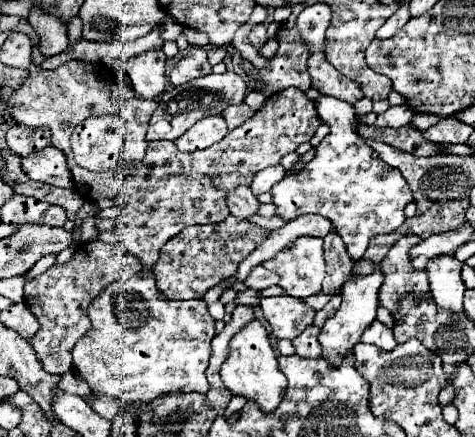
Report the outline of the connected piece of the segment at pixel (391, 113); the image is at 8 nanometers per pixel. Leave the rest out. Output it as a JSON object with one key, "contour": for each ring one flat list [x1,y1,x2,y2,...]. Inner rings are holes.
{"contour":[[402,104,402,106,394,106,394,108,388,108,384,114,362,114,360,116,360,122,366,124,366,126,374,126,374,128,398,128,398,126,404,126,412,120,412,110]]}

